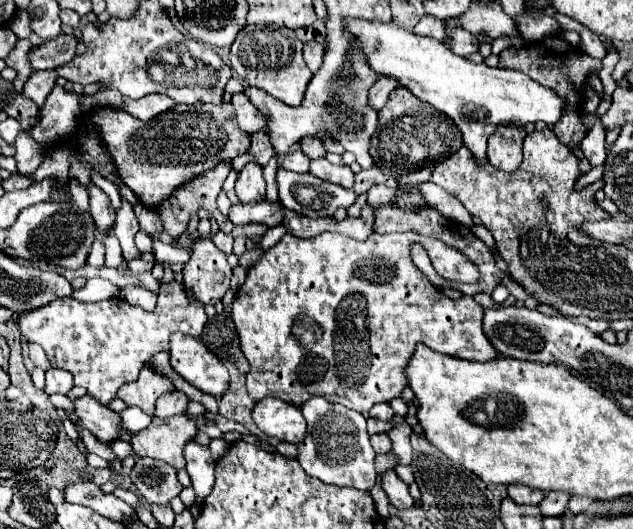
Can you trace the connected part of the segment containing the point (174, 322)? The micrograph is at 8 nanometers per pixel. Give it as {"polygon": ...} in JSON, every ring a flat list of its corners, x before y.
{"polygon":[[182,283,162,285,156,311,146,313,140,307,128,305,124,299,106,299,98,303,80,303,74,299,56,299,40,309,18,315,18,329,28,343,38,343,52,367,66,369,74,375,74,385,88,389,98,403,108,405,116,391,138,379,138,371,158,351,168,351,168,339,180,331,190,337,200,337,206,323,204,305,188,301]]}

